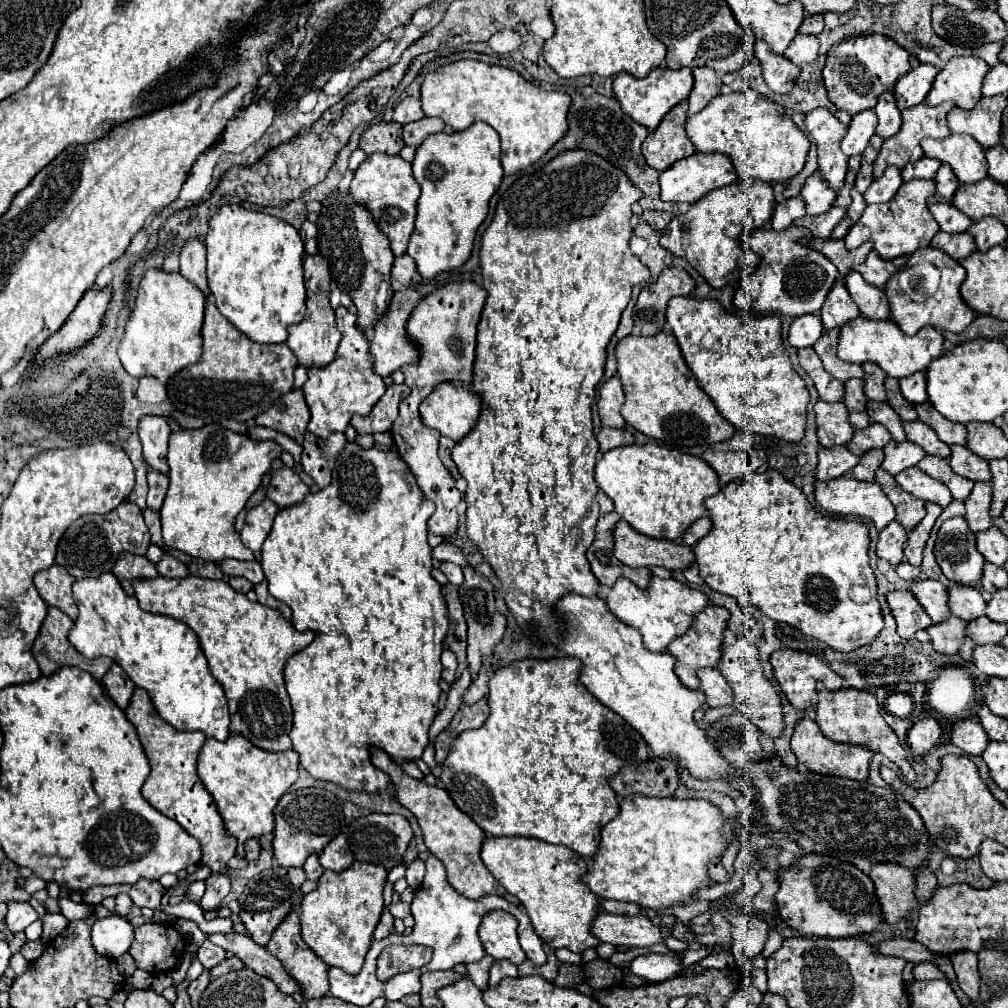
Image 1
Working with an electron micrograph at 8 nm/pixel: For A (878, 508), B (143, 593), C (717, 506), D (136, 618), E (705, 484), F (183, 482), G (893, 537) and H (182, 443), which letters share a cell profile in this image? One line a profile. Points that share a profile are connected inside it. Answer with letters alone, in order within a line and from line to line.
A
B
C
D
E
F H
G

